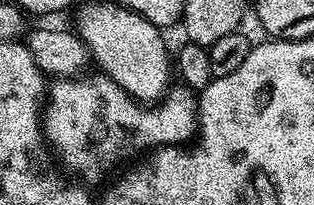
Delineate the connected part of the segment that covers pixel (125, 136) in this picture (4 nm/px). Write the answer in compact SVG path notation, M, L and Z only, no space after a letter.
M78 75L73 79L58 79L50 89L50 102L44 105L44 137L50 140L58 157L78 177L86 181L98 181L113 165L134 157L137 153L145 154L159 147L178 147L190 136L195 136L198 129L198 97L195 90L185 87L171 88L161 98L160 103L135 101L123 91L111 77L97 75L86 77Z

